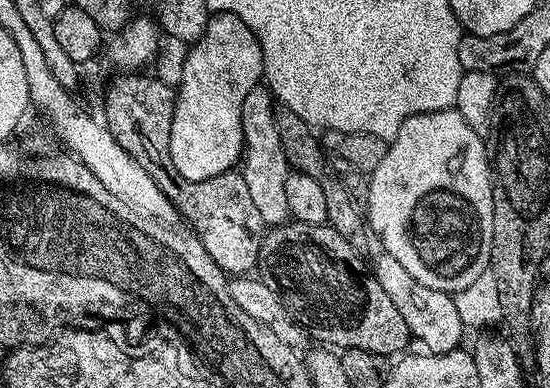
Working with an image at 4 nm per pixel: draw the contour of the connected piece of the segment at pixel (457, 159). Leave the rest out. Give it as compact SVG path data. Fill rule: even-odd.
M453 107L433 113L419 113L406 119L406 123L402 123L402 127L398 127L398 135L391 138L387 144L388 150L380 164L368 177L369 199L366 204L366 220L371 232L373 234L376 232L380 236L380 241L384 244L381 245L383 252L394 255L394 259L398 259L398 263L402 263L402 267L406 267L406 271L410 271L410 275L414 275L414 279L418 279L418 283L424 284L425 287L434 287L434 291L451 294L470 287L470 283L474 283L474 279L478 279L478 275L489 272L492 263L494 199L492 198L492 168L488 165L485 138L479 137L474 131L474 127L470 127L470 123L466 123L466 119L462 119L460 112Z

